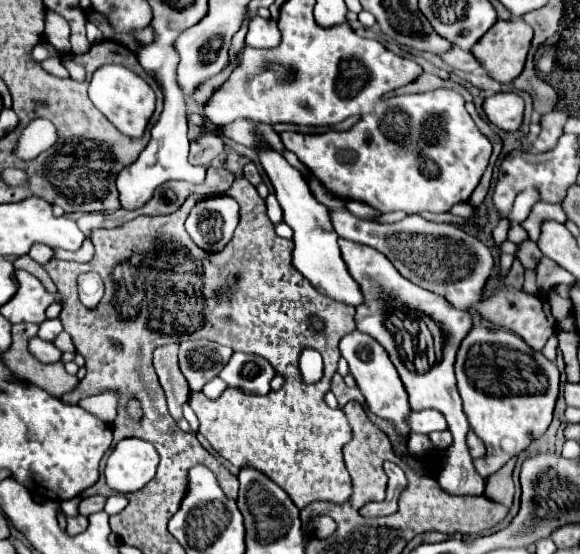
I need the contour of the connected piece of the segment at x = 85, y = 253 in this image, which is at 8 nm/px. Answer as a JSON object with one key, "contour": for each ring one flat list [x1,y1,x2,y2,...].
{"contour":[[89,240,83,242,79,252,63,252,63,250,55,250,55,256,61,260,73,260,73,262,89,262,93,258,93,244]]}

